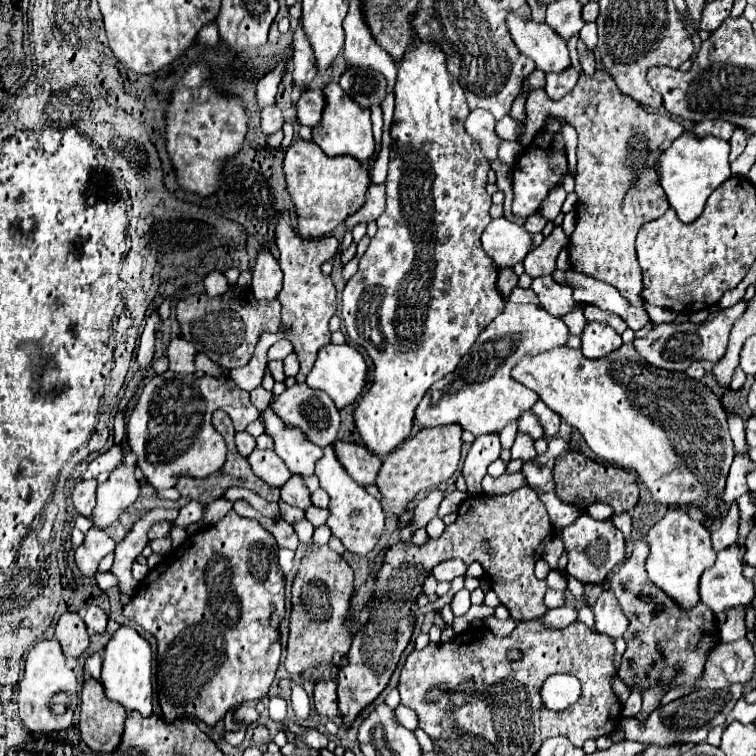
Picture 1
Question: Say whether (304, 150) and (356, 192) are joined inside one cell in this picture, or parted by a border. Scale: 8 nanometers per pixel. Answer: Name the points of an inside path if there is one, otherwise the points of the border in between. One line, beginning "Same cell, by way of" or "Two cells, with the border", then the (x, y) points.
Same cell, by way of (322, 181), (357, 186)

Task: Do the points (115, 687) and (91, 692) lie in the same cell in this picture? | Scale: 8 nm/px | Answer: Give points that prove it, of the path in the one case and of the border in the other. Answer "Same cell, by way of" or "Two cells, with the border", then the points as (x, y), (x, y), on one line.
Two cells, with the border (100, 680), (101, 686), (104, 686), (106, 697), (124, 706), (128, 712)

